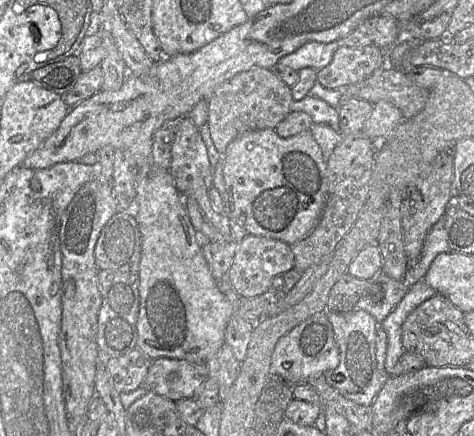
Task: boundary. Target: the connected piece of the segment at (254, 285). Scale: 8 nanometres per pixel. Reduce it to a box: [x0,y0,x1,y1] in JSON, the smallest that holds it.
[226,234,294,299]

